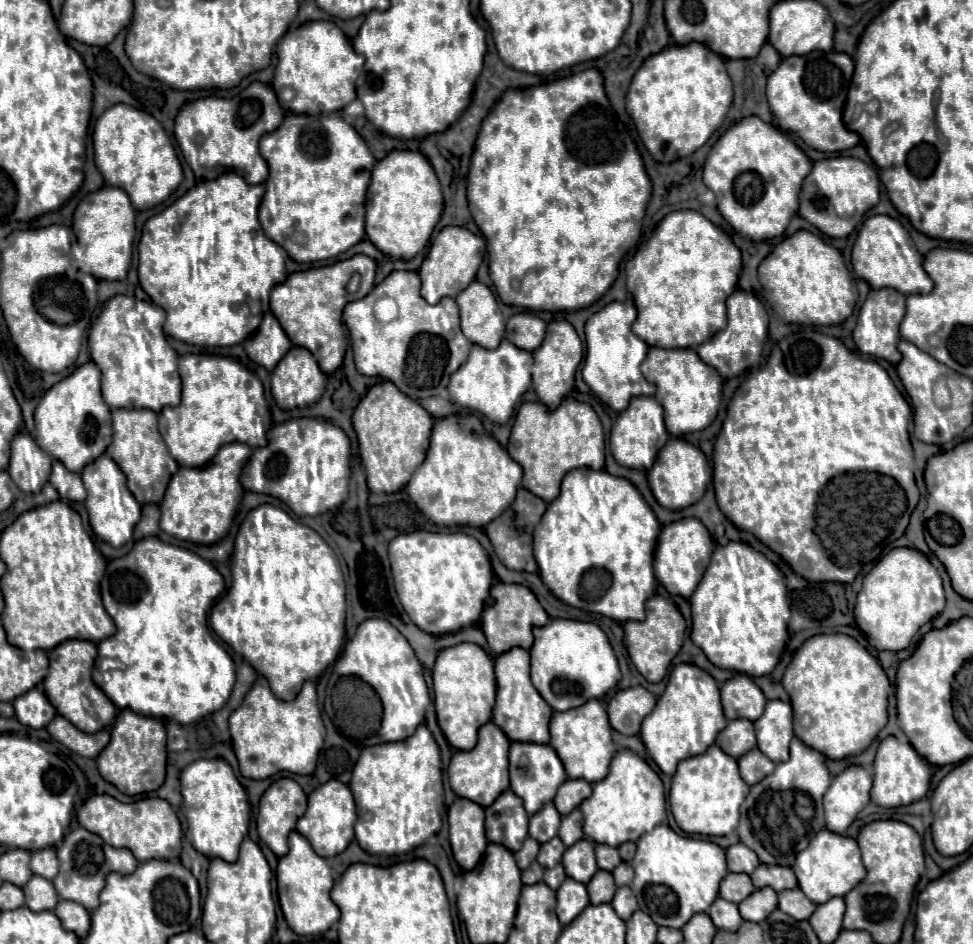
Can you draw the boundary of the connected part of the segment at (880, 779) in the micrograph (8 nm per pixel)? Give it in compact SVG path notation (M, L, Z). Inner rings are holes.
M888 736L880 742L876 760L874 760L874 784L870 790L870 800L884 808L898 808L918 802L926 796L930 786L930 766L928 762L918 756L918 752L908 744L894 736Z

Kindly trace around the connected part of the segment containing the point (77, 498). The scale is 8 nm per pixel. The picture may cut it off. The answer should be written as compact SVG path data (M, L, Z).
M54 460L54 464L52 464L50 484L58 490L62 500L70 500L70 502L84 502L86 500L86 488L82 484L80 474L66 470L64 464L58 460Z

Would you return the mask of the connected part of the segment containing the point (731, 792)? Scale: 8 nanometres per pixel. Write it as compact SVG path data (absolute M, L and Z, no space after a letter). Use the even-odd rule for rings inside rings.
M714 744L704 754L686 758L678 764L670 788L670 810L674 814L676 824L686 834L728 836L738 826L738 810L748 792L750 788L740 778L738 762Z

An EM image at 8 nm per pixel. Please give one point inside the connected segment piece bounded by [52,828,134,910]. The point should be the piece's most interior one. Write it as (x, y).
(84, 861)

